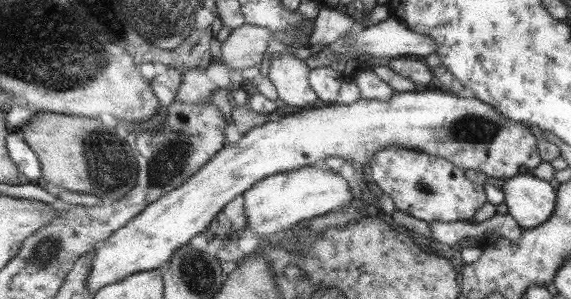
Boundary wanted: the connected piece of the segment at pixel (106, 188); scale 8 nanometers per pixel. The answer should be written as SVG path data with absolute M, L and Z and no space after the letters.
M44 113L33 115L19 133L38 156L42 175L61 189L96 195L102 202L112 204L130 194L139 181L134 147L117 137L114 128L102 125L100 119Z

